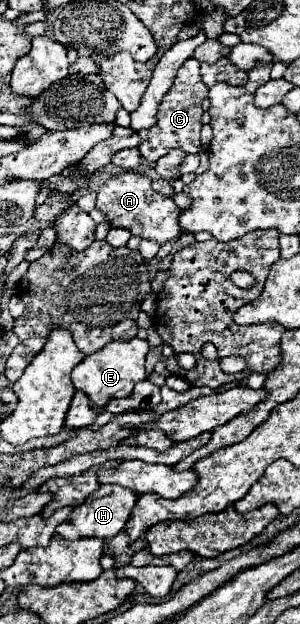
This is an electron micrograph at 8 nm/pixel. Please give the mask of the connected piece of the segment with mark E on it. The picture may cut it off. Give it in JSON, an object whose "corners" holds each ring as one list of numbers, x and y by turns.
{"corners":[[130,338,128,342,110,342,108,346,104,346,104,350,98,350,90,356,86,356,74,370,72,370,72,382,78,390,86,392,92,400,92,406,96,410,100,410,104,406,104,402,108,402,110,398,124,398,128,394,132,394,134,386,142,380,146,380,146,354,148,354,150,346,148,340,142,338]]}

